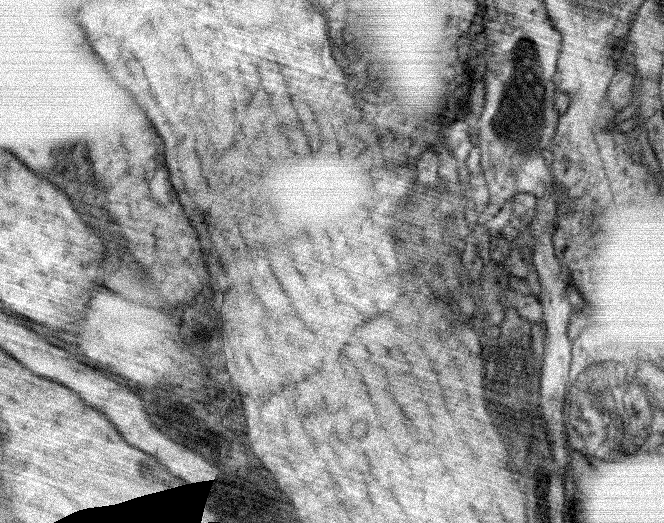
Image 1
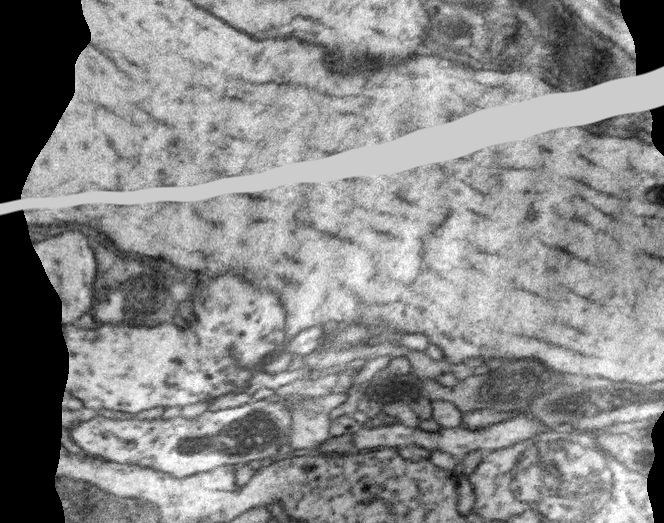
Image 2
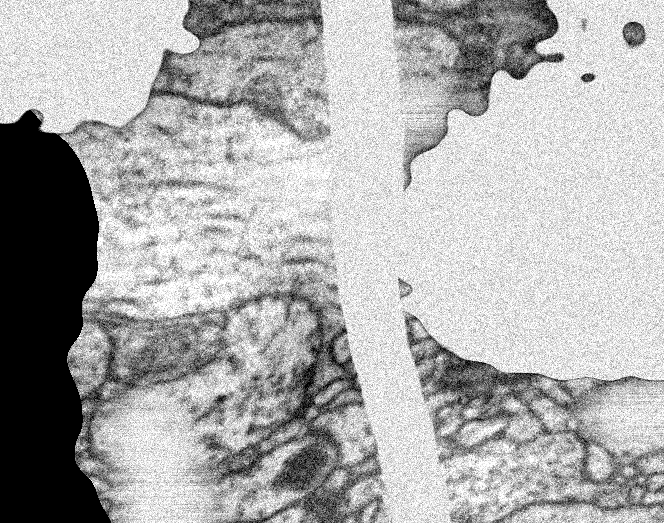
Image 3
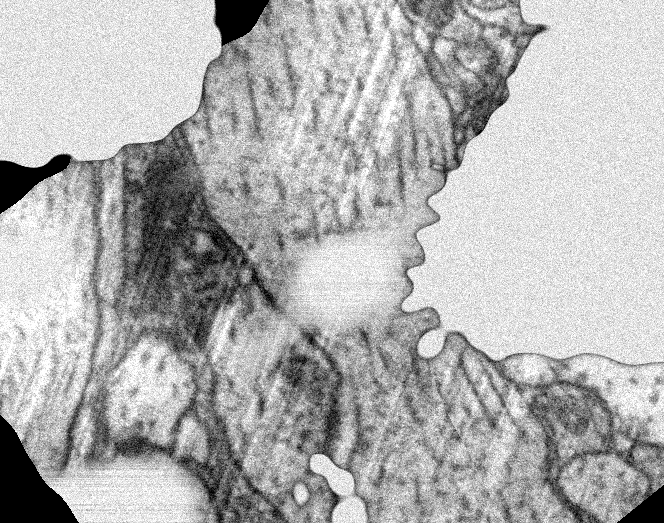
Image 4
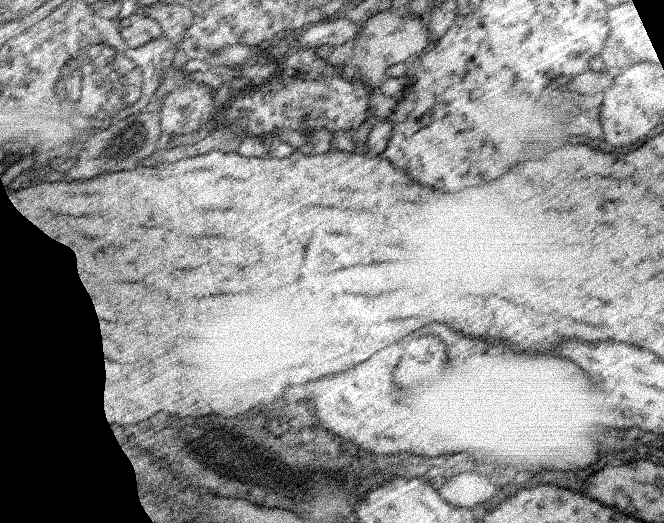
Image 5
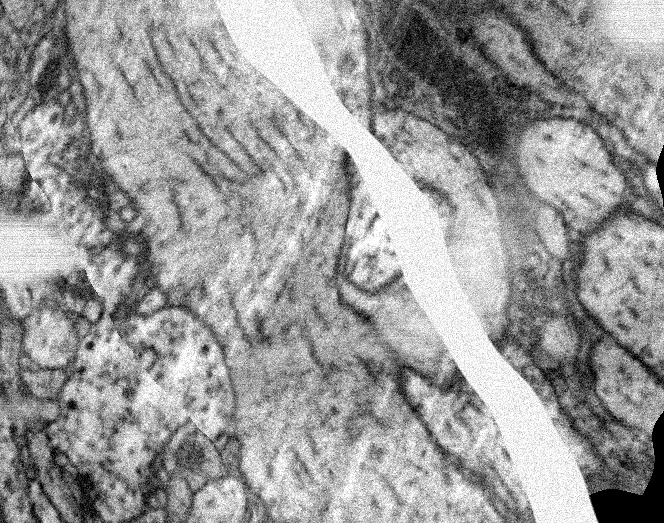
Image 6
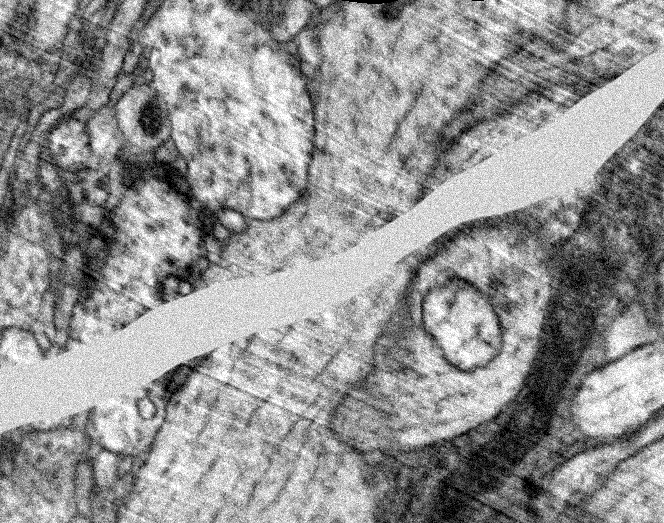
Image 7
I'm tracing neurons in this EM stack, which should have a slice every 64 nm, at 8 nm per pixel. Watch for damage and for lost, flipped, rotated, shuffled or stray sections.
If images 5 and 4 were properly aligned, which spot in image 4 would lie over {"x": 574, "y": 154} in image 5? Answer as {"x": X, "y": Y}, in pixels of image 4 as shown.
{"x": 535, "y": 439}

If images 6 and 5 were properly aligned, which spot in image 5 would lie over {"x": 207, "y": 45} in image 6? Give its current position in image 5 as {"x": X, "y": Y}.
{"x": 160, "y": 308}

